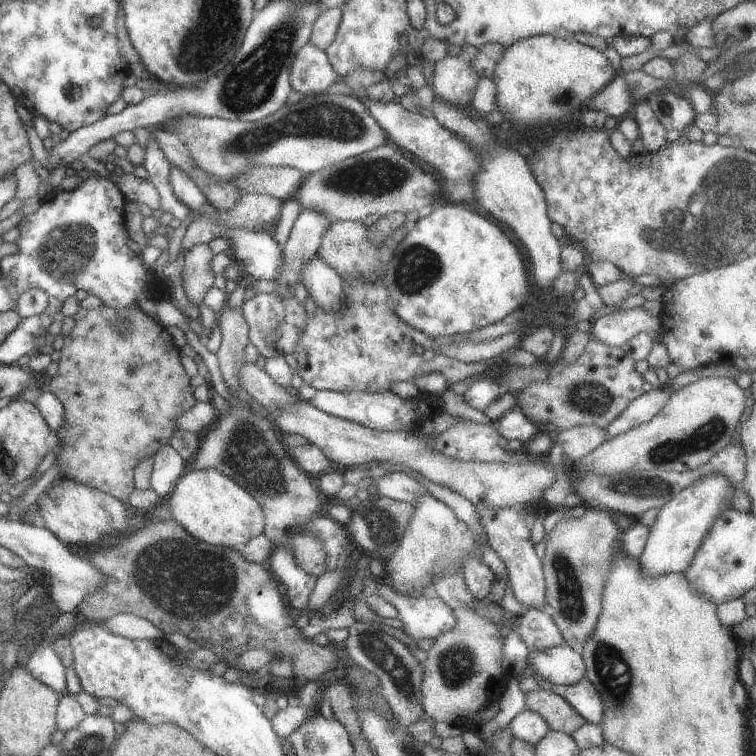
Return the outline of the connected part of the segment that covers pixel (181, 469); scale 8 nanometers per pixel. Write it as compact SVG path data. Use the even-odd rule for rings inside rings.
M166 444L154 455L152 466L150 488L158 494L160 501L166 500L178 479L186 472L188 462L170 444Z

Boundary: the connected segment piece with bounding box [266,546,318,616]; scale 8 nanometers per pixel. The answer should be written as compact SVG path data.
M284 546L274 549L266 567L279 581L291 612L295 616L305 613L310 594L314 590L318 578L314 574L306 574L294 562L294 552L284 548Z

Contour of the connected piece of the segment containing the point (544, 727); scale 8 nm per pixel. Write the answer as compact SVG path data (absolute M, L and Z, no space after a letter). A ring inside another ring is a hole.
M524 708L522 712L516 714L507 729L513 738L520 738L520 740L533 745L538 744L550 730L546 720L528 708Z

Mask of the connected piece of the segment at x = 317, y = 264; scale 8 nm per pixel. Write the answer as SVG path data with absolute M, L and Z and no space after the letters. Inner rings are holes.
M316 255L312 256L304 264L300 278L318 308L326 312L340 310L344 296L343 280L324 260L320 260Z

